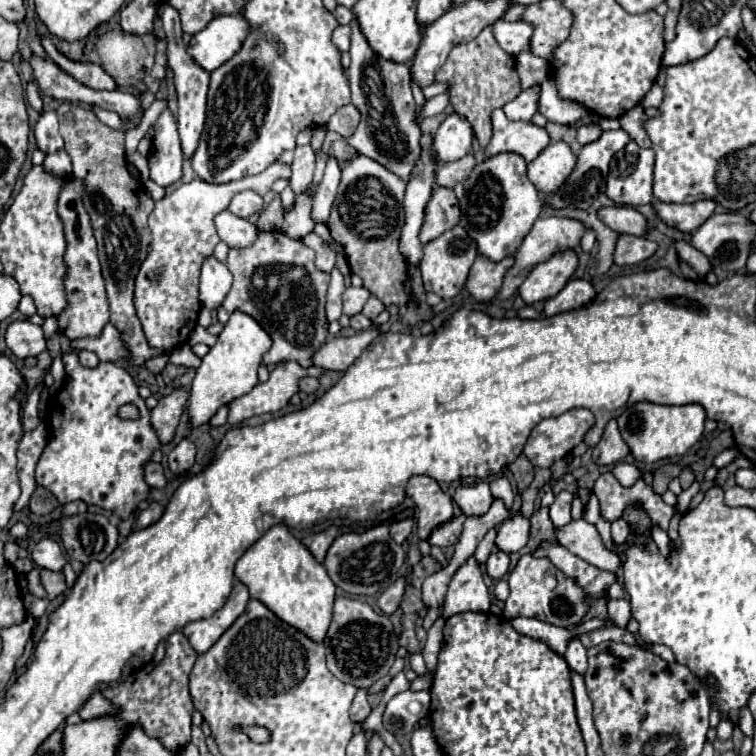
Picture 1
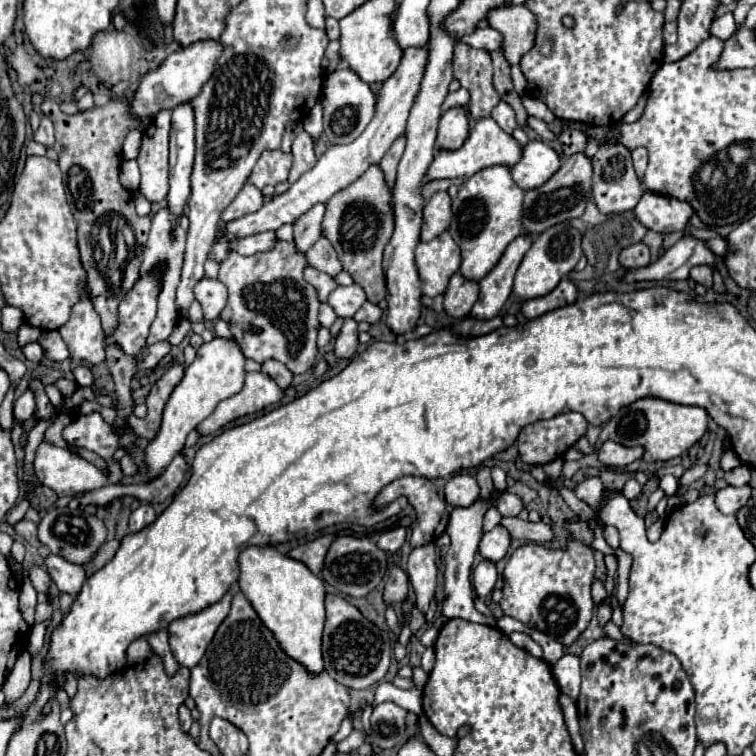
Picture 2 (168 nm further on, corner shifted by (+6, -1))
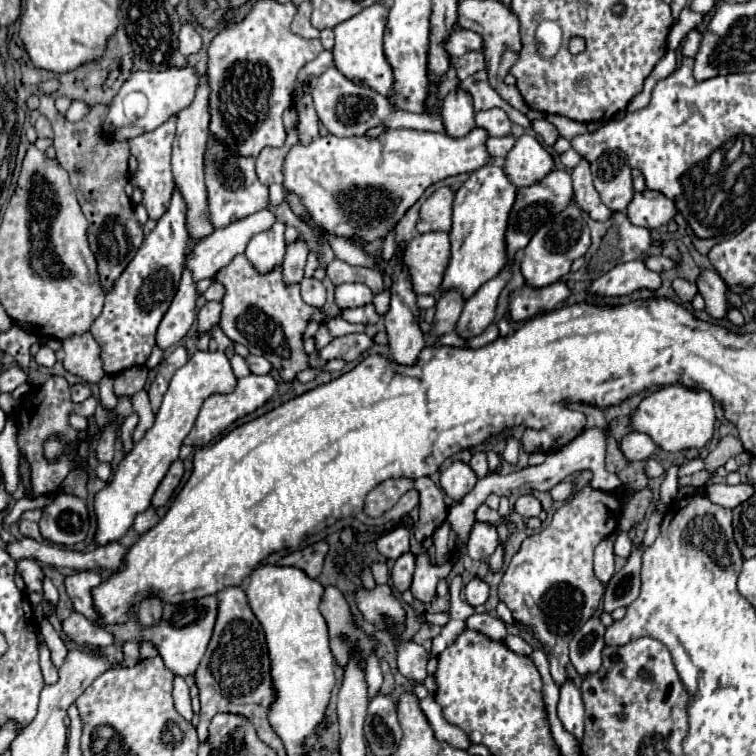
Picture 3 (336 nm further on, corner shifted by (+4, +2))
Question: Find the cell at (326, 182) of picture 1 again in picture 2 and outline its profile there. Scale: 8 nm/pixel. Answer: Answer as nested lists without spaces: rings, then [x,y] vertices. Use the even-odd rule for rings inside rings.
[[[314,205],[304,217],[294,223],[294,245],[298,253],[306,253],[320,237],[322,237],[322,219],[324,219],[324,205]]]

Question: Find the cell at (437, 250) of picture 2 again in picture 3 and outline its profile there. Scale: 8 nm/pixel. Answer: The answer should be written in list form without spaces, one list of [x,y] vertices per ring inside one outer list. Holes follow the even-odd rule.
[[[448,232],[416,234],[404,252],[404,262],[410,270],[412,288],[416,294],[434,294],[442,286],[446,266],[450,262]]]

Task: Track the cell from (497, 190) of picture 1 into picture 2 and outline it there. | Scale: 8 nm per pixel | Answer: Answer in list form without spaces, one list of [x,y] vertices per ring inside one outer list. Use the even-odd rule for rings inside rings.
[[[494,165],[468,177],[452,201],[452,223],[448,233],[458,243],[462,253],[460,275],[468,281],[484,279],[494,265],[500,261],[508,243],[520,235],[520,213],[522,213],[524,191],[512,181],[510,169]]]

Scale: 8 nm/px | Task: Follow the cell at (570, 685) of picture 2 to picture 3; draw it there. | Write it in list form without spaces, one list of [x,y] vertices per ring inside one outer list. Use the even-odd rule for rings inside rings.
[[[566,678],[566,682],[560,688],[558,716],[560,716],[562,724],[564,724],[564,728],[568,732],[576,734],[578,740],[582,740],[582,732],[584,732],[584,702],[582,702],[580,688],[570,678]]]

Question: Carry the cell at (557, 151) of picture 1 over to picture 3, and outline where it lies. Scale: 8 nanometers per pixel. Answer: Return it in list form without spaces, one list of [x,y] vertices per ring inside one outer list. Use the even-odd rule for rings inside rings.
[[[524,134],[516,140],[514,148],[508,152],[504,172],[508,174],[514,186],[522,188],[540,182],[552,168],[554,160],[546,152],[546,148],[536,140],[536,136]]]

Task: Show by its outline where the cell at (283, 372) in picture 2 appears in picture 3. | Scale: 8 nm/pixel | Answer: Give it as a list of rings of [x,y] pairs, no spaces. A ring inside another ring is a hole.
[[[248,356],[246,358],[246,364],[248,364],[248,368],[254,372],[254,374],[268,374],[274,366],[266,360],[266,358],[262,358],[262,356]]]

